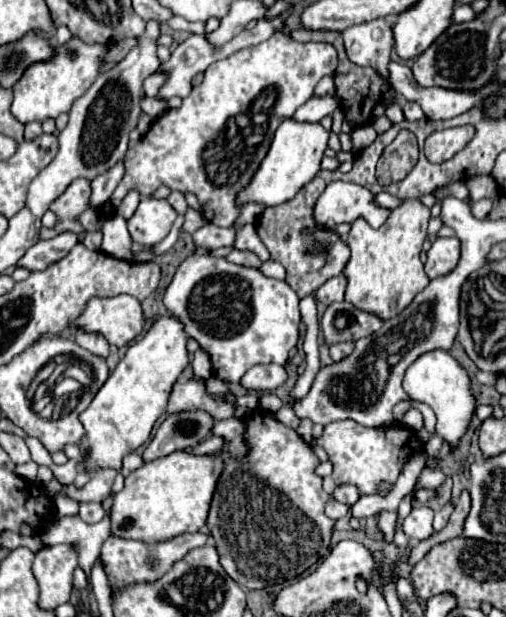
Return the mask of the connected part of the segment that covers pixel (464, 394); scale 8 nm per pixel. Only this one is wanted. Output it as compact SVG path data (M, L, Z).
M441 349L423 353L423 357L419 357L415 363L409 365L405 379L403 379L403 389L411 399L423 401L435 411L437 433L449 443L451 451L455 451L463 435L467 433L471 417L477 407L477 399L471 389L471 377L463 369L463 365L455 357L451 357L447 351L441 351Z

